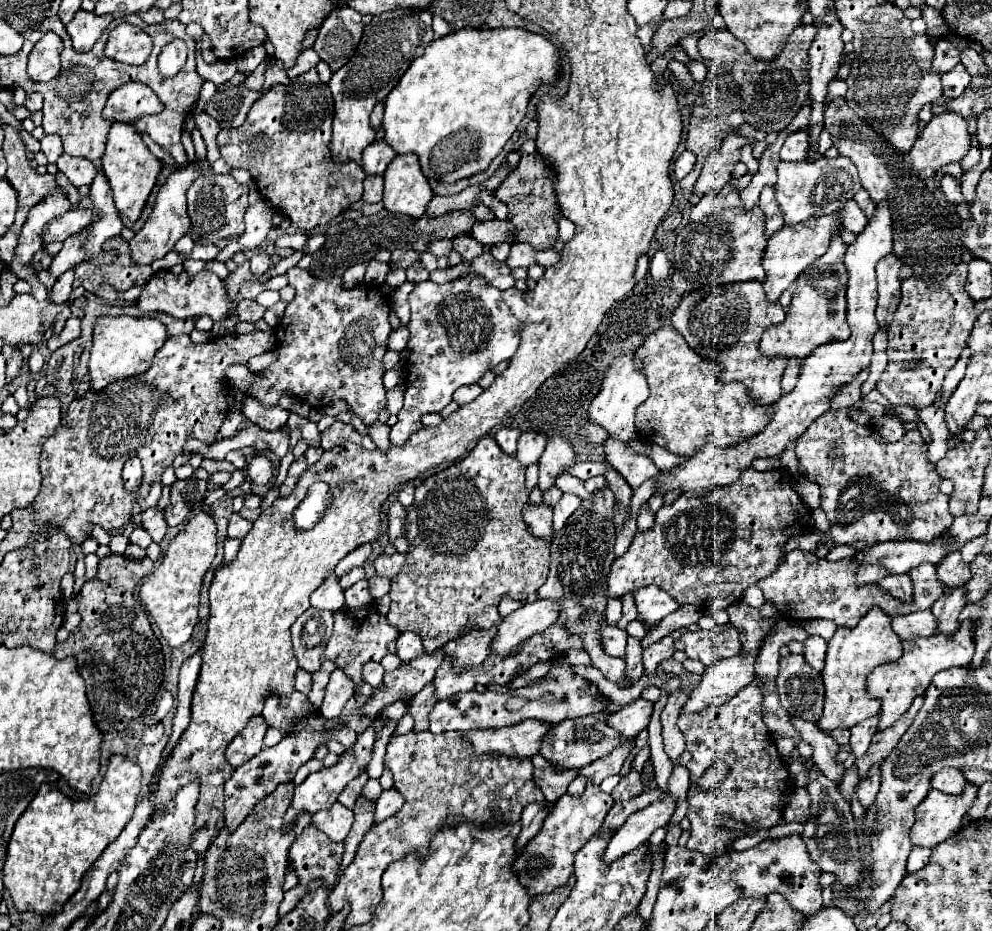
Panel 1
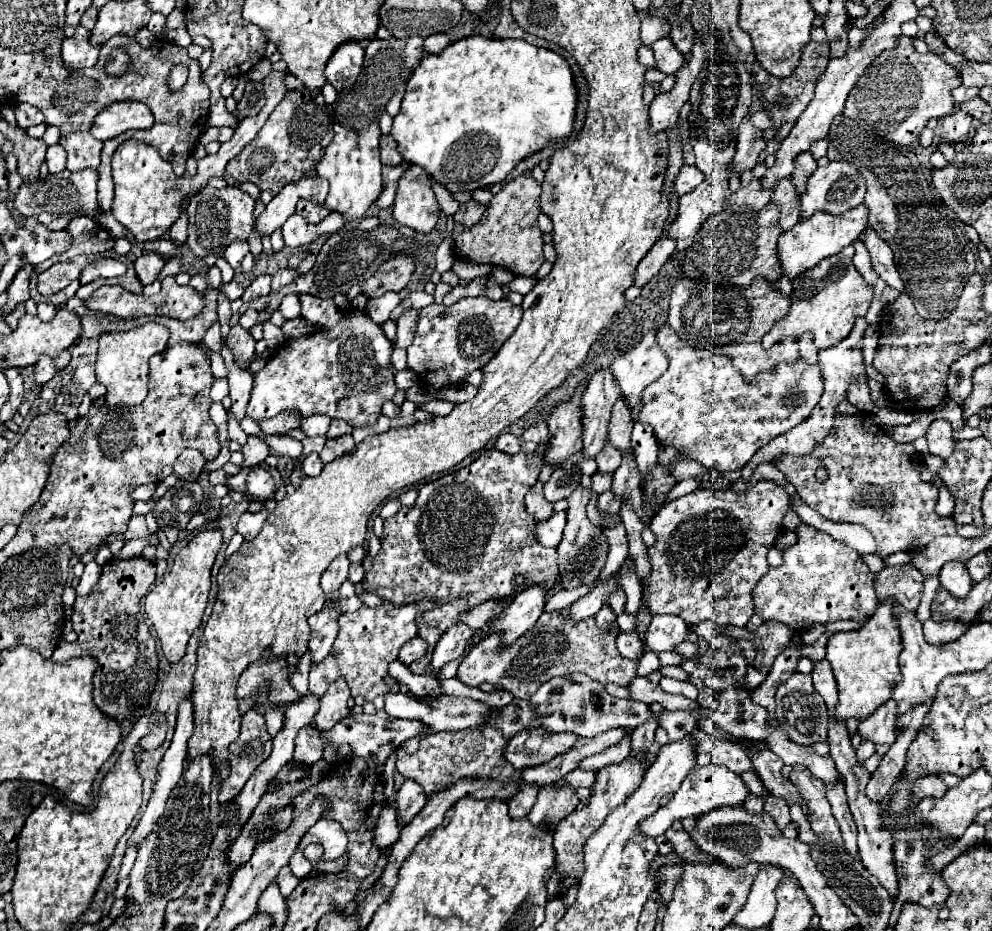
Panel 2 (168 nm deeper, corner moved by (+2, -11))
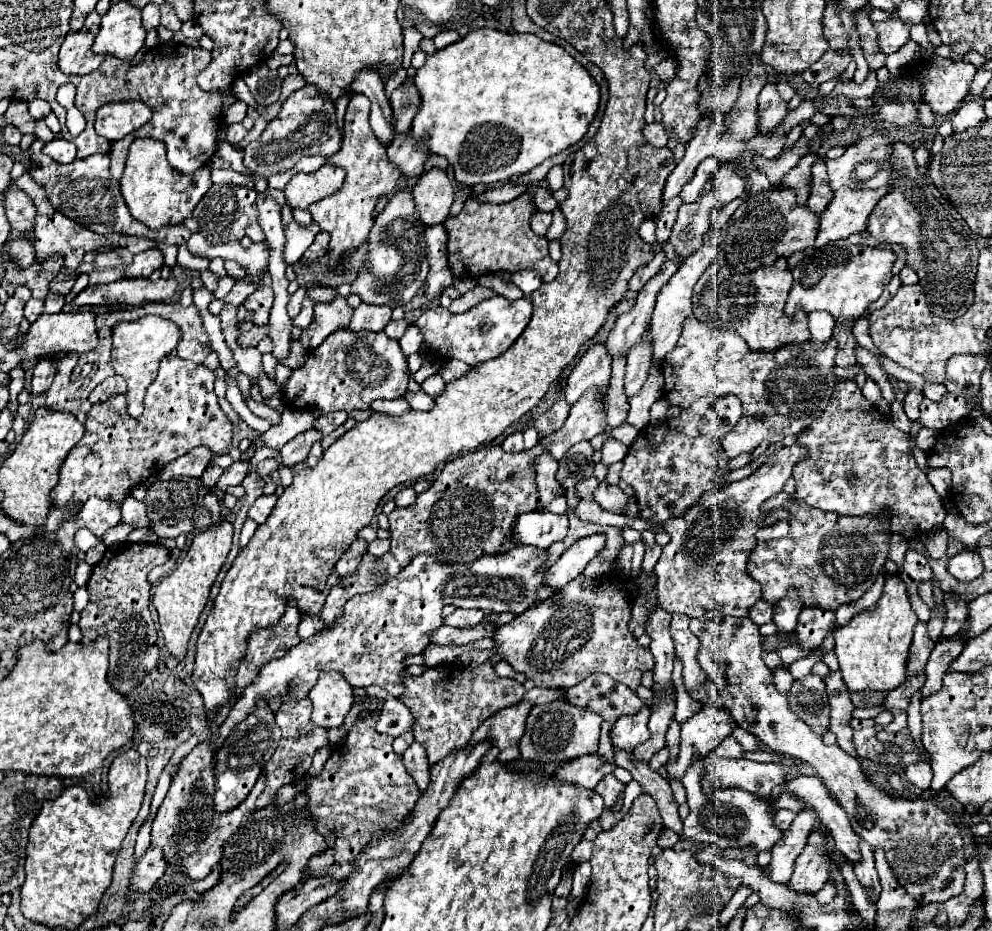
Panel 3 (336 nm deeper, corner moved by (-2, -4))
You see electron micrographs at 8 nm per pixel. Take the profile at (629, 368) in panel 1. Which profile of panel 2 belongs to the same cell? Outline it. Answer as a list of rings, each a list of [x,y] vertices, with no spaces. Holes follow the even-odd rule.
[[[657,330],[643,336],[643,340],[631,348],[629,352],[615,358],[611,364],[611,372],[615,384],[621,390],[621,400],[633,412],[637,406],[641,392],[655,382],[667,370],[667,356],[655,342]]]

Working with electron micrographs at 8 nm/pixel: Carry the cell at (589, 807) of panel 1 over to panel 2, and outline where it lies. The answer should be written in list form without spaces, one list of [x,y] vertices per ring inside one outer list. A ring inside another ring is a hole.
[[[639,756],[637,760],[629,762],[621,762],[617,766],[609,766],[609,768],[603,768],[597,772],[595,776],[595,784],[591,788],[591,796],[589,800],[583,804],[577,806],[577,810],[573,810],[569,816],[565,816],[559,826],[555,828],[553,832],[553,848],[555,848],[555,880],[549,880],[547,882],[547,898],[557,898],[561,896],[567,888],[575,886],[581,876],[583,876],[583,846],[585,846],[585,840],[603,824],[603,820],[609,816],[609,812],[613,812],[617,806],[621,806],[627,796],[631,796],[637,788],[637,784],[641,784],[641,776],[645,774],[645,768],[641,766],[641,758]]]

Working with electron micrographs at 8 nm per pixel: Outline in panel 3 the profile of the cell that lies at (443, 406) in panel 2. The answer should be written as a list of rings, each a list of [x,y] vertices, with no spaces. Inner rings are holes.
[[[417,391],[417,393],[405,393],[403,399],[409,403],[411,409],[429,409],[433,405],[433,397],[427,395],[425,391]]]

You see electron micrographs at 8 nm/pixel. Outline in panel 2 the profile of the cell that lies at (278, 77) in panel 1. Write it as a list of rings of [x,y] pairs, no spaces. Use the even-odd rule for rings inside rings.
[[[271,72],[265,80],[263,80],[263,86],[265,86],[265,96],[267,96],[267,102],[265,102],[265,108],[253,116],[253,118],[243,118],[239,124],[237,124],[237,130],[233,134],[233,138],[229,142],[223,142],[221,144],[221,150],[215,154],[215,156],[205,156],[199,160],[199,170],[193,178],[177,178],[173,174],[173,168],[169,162],[165,162],[151,146],[143,144],[143,142],[137,142],[137,140],[129,140],[129,142],[123,142],[115,154],[113,154],[113,162],[111,162],[111,168],[113,168],[113,182],[115,182],[115,200],[113,200],[113,208],[111,208],[111,214],[117,218],[117,222],[121,222],[137,242],[147,242],[147,240],[157,240],[163,236],[163,232],[177,220],[179,216],[179,204],[183,200],[183,196],[187,194],[195,194],[201,190],[201,186],[207,184],[207,180],[211,176],[219,176],[223,178],[225,176],[225,166],[227,162],[237,156],[245,144],[249,144],[257,132],[261,130],[261,126],[265,124],[265,120],[269,118],[269,114],[273,112],[275,104],[279,104],[279,100],[285,96],[287,88],[285,88],[285,72]]]

